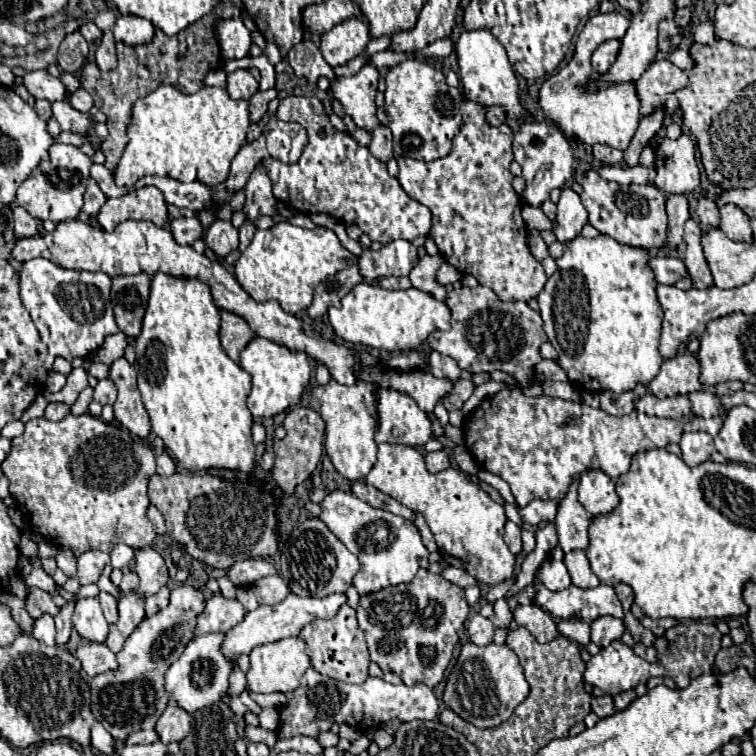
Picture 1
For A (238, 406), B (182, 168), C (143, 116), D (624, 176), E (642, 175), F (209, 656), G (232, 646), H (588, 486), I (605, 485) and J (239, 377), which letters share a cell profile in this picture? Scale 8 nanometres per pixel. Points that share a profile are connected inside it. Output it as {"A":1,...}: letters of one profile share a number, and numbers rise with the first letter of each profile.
{"A":1,"B":2,"C":2,"D":3,"E":3,"F":4,"G":5,"H":6,"I":6,"J":1}

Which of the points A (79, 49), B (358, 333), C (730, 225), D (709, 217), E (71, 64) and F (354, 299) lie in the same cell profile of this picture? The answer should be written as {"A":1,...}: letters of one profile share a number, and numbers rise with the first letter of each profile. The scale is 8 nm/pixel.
{"A":1,"B":2,"C":3,"D":4,"E":1,"F":2}

